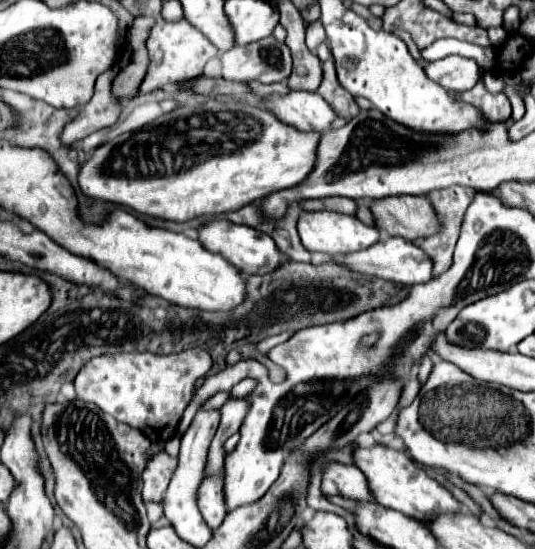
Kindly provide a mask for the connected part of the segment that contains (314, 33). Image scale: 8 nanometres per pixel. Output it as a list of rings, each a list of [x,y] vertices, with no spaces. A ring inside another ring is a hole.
[[[311,21],[307,23],[307,47],[311,51],[317,49],[319,43],[325,41],[325,31],[323,31],[323,25],[319,21]]]

